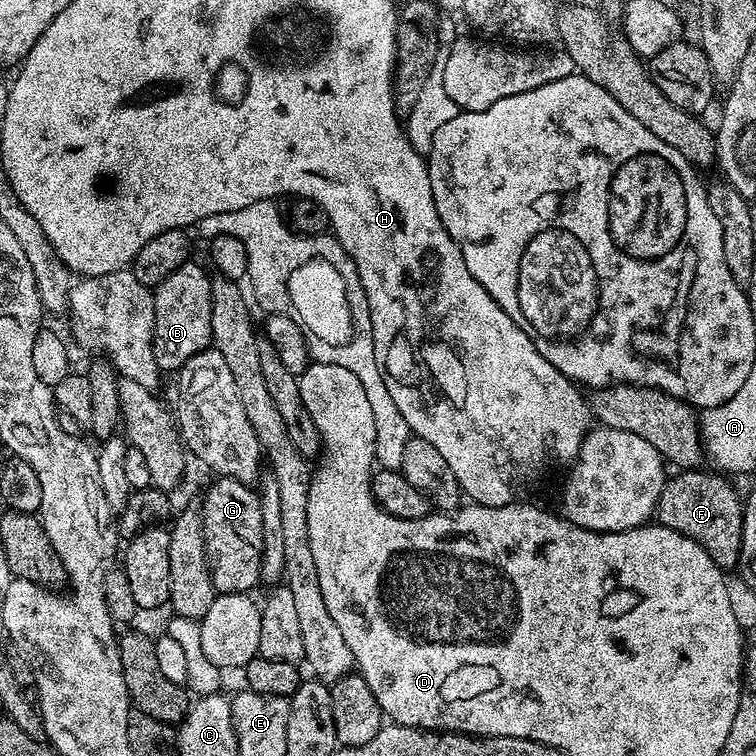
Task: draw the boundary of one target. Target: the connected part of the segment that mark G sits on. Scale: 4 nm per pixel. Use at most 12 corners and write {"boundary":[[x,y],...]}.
{"boundary":[[221,476],[202,503],[217,593],[261,583],[262,510]]}

